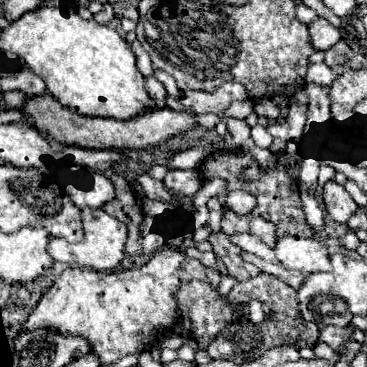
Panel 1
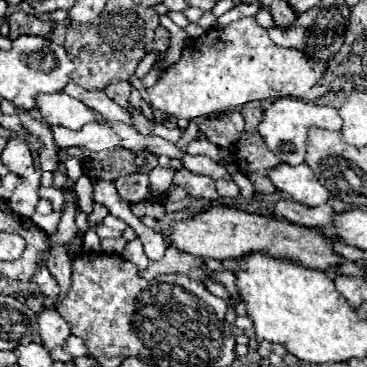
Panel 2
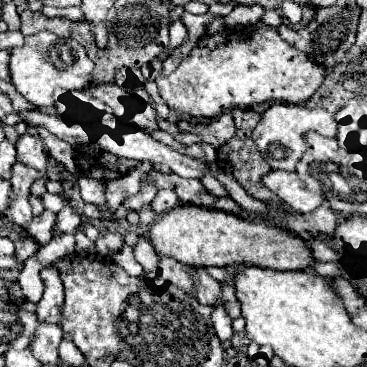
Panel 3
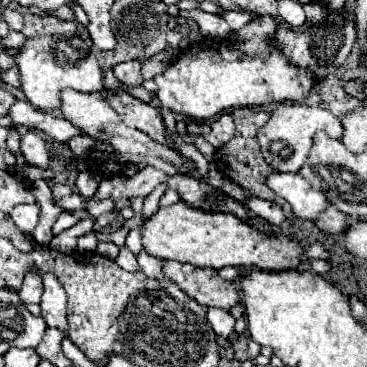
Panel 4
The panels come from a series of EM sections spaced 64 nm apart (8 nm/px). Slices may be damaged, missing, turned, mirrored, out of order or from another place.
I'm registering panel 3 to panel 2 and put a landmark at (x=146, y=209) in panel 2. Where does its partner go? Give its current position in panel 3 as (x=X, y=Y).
(x=134, y=213)

